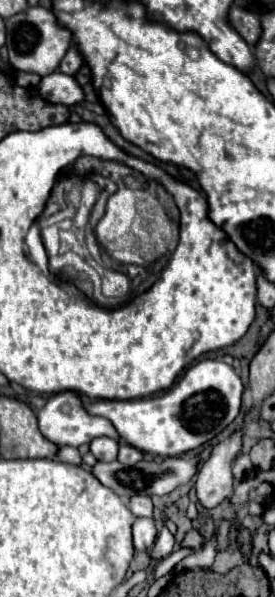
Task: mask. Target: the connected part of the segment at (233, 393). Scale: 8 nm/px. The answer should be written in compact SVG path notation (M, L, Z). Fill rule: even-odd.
M203 359L191 365L185 375L165 393L129 401L95 401L87 407L91 415L109 419L117 433L143 453L175 457L197 449L217 437L241 409L243 383L231 365L217 359Z

